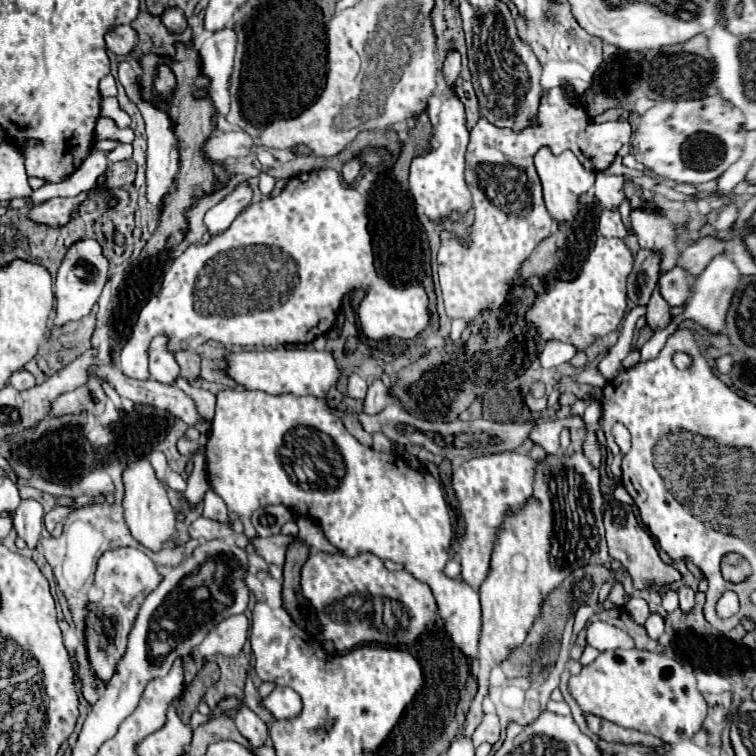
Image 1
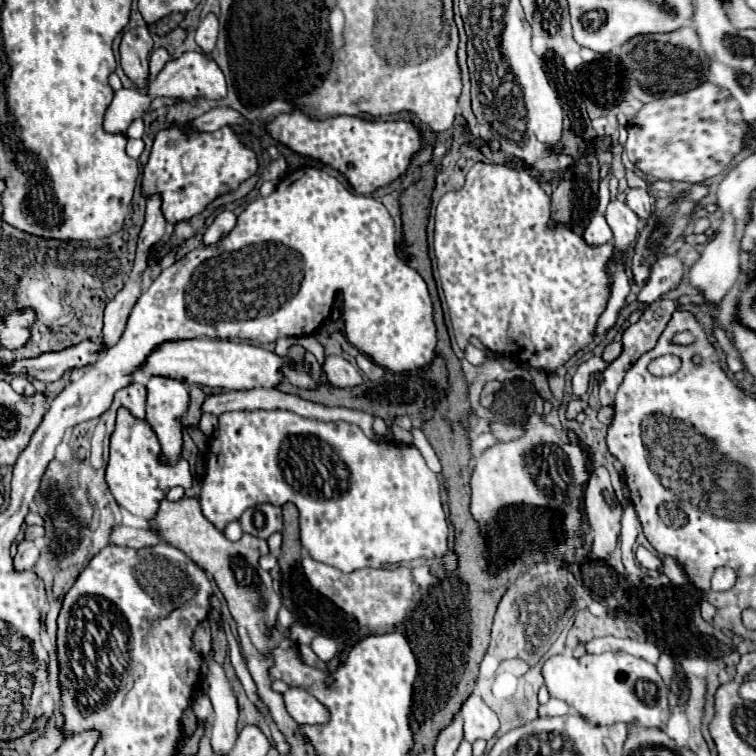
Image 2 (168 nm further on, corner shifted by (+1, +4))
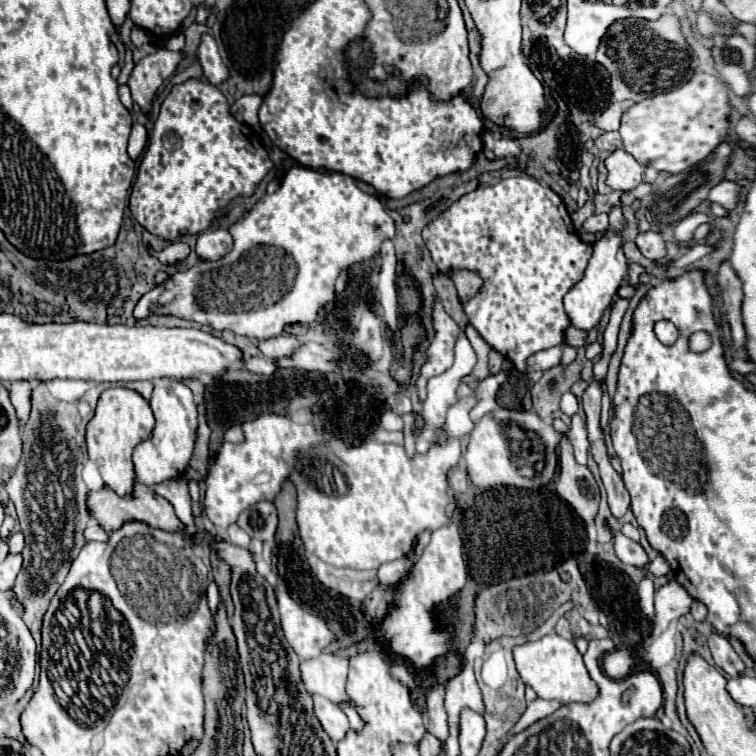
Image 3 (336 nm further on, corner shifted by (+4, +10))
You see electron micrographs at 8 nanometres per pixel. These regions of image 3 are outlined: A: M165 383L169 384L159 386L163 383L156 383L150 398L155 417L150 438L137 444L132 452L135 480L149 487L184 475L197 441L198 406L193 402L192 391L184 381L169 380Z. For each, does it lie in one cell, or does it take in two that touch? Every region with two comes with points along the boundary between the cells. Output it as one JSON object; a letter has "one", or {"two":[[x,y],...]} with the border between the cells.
{"A":"one"}

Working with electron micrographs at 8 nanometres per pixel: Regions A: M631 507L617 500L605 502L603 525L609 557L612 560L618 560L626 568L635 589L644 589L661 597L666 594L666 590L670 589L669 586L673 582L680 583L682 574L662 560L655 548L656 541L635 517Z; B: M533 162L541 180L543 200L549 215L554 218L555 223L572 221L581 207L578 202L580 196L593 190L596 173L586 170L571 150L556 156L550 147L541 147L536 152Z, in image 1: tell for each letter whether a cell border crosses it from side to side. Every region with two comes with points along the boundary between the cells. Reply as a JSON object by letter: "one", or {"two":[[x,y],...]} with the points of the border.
{"A":"one","B":"one"}

